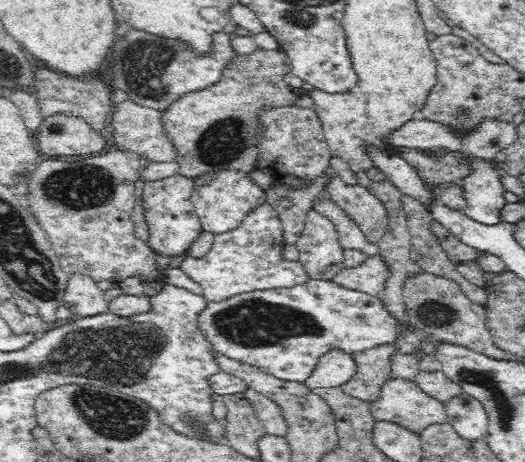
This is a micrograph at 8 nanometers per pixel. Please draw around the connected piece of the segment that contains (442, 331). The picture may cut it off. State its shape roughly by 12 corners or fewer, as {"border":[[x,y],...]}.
{"border":[[454,280],[404,281],[406,319],[439,341],[504,357]]}

